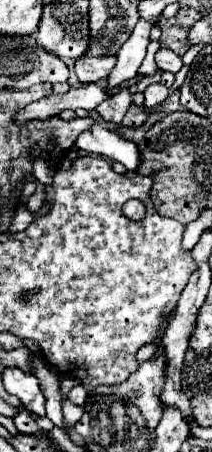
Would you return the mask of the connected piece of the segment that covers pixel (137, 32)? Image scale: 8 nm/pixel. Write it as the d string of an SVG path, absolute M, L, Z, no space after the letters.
M139 19L131 37L127 39L127 43L119 49L117 53L117 65L115 69L111 71L109 75L109 85L107 85L107 91L109 95L115 91L115 87L125 81L125 79L131 79L137 75L139 71L139 65L143 63L145 59L145 51L147 51L147 45L149 45L149 31L151 31L151 23L145 21L145 19Z

